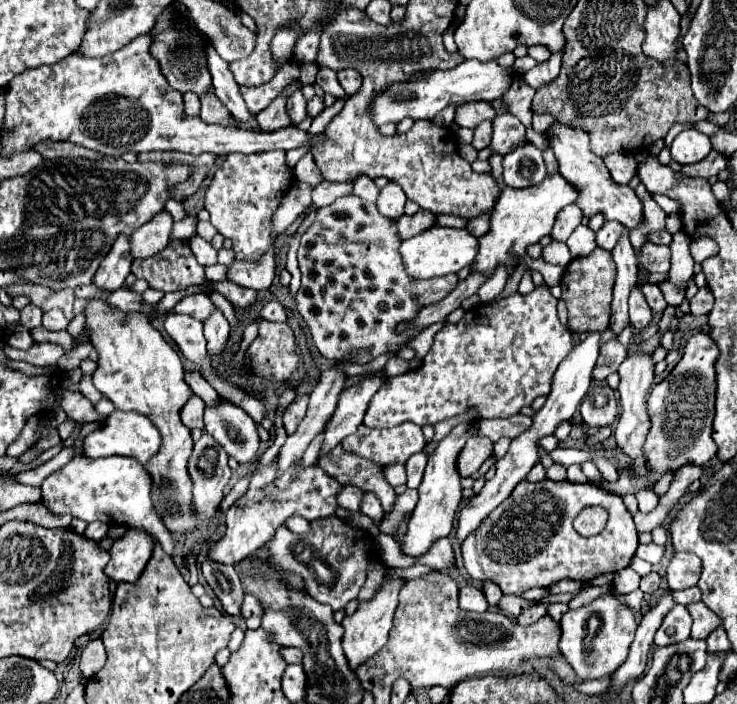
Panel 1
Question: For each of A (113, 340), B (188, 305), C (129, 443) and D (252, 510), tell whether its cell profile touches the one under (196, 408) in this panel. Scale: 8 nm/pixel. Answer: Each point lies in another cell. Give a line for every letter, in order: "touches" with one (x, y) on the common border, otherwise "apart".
A: touches (180, 414)
B: apart
C: apart
D: apart

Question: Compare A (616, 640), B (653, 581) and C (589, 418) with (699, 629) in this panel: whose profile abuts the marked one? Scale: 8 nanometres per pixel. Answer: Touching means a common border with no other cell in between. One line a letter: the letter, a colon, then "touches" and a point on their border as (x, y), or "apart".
A: apart
B: apart
C: apart

